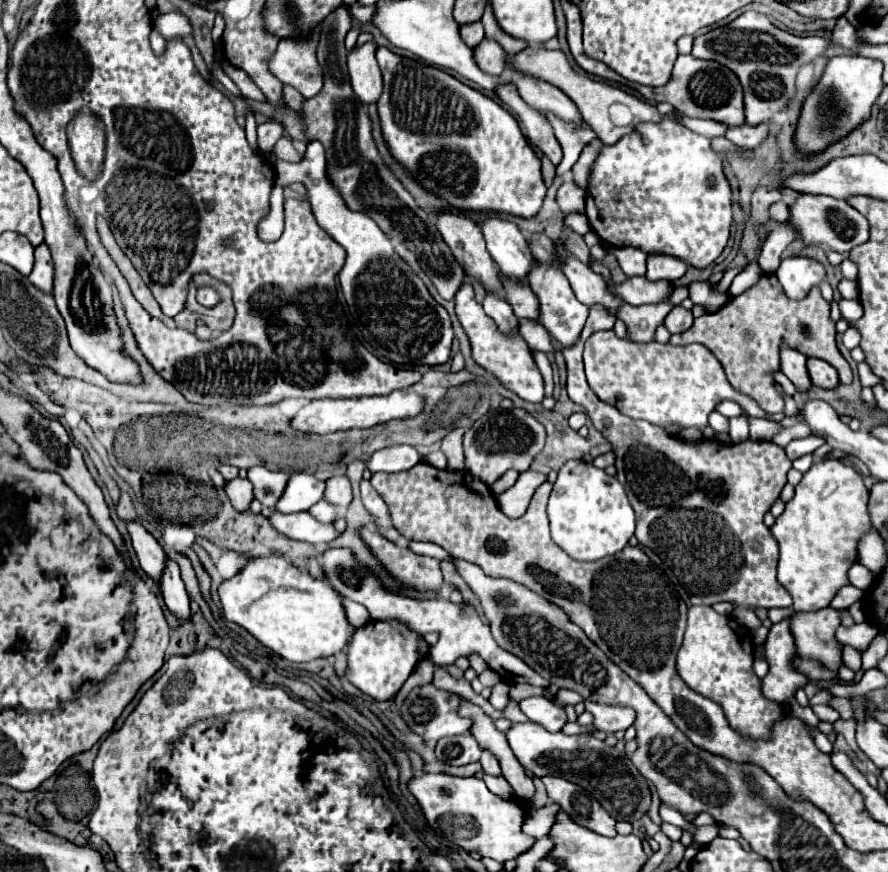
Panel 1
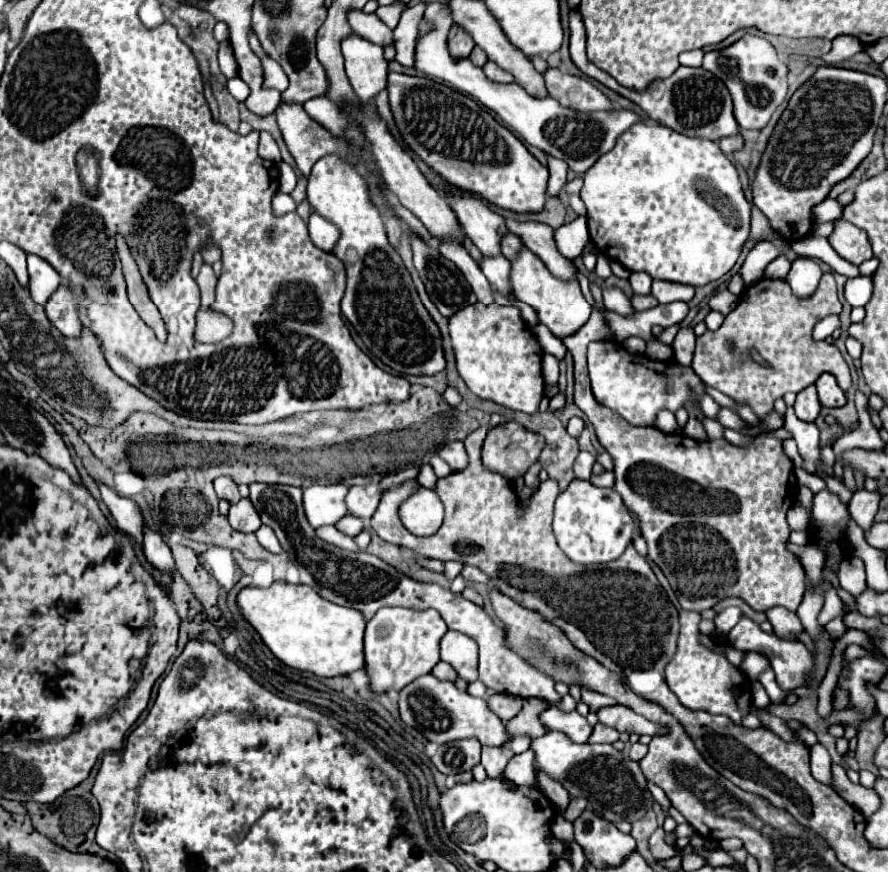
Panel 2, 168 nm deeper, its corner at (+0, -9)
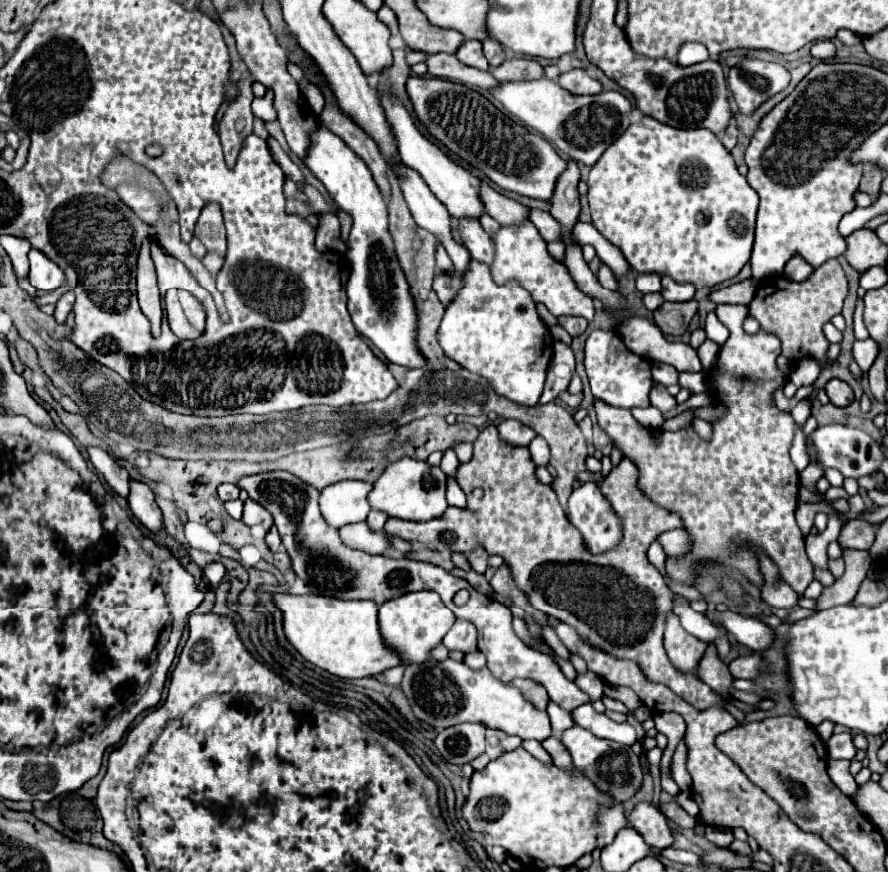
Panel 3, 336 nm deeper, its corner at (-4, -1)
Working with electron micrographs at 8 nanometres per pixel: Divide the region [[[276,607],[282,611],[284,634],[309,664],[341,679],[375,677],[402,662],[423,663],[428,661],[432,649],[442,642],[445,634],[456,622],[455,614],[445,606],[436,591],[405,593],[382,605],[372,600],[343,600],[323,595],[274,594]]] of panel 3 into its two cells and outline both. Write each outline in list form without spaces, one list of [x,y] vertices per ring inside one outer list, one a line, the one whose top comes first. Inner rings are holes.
[[[436,591],[405,593],[378,606],[379,626],[388,645],[400,652],[402,662],[423,663],[428,661],[432,649],[442,642],[445,634],[456,622],[455,614],[445,606]]]
[[[274,594],[276,607],[282,611],[284,634],[309,664],[341,679],[375,677],[391,667],[401,665],[400,652],[388,648],[379,626],[378,606],[372,600],[343,600],[323,595]]]

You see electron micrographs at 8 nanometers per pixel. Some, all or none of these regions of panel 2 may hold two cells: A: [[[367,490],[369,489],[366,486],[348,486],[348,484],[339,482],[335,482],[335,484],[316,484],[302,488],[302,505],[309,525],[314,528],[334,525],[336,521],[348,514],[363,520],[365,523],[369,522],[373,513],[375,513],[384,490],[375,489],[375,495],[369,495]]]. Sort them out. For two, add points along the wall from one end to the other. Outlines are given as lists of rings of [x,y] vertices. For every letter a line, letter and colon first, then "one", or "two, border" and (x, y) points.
A: two, border (348, 486), (343, 499), (348, 513)

